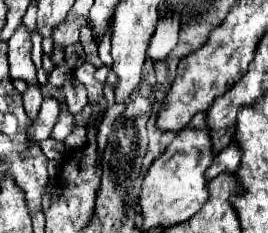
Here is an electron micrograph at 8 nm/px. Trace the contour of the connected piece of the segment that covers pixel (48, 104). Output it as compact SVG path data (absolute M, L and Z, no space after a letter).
M44 98L42 102L42 108L40 108L40 114L38 118L34 120L34 124L28 128L28 134L32 136L34 142L40 142L40 140L46 140L56 124L60 116L60 104L56 98Z

